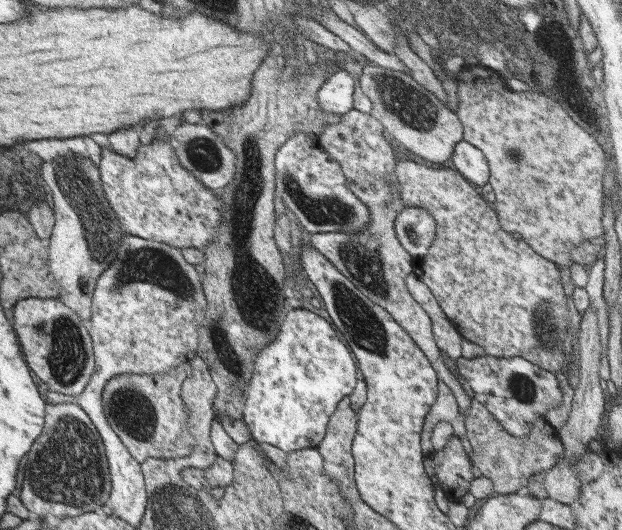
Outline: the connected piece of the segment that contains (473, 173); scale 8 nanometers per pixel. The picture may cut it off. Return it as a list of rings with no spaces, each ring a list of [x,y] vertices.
[[[464,140],[454,147],[449,166],[456,168],[457,172],[466,176],[465,180],[477,186],[488,183],[489,170],[483,153]]]

